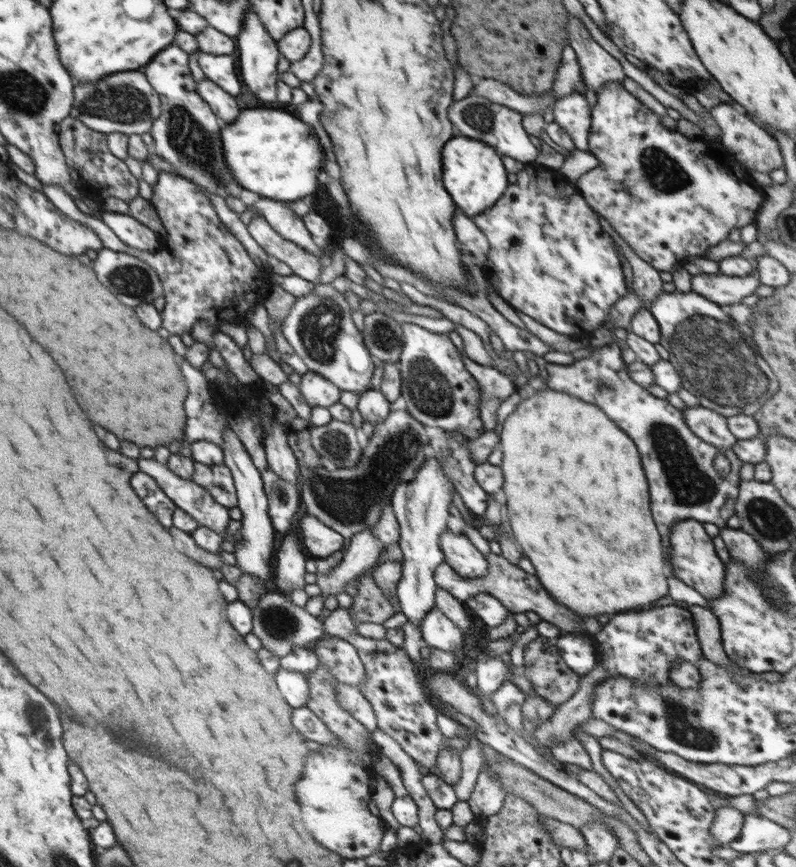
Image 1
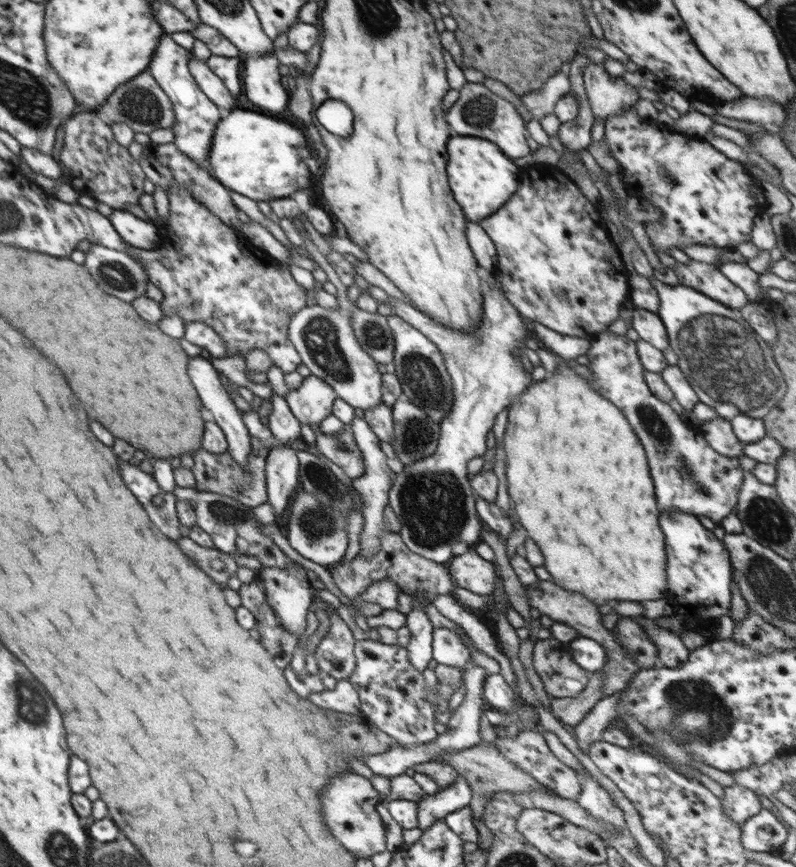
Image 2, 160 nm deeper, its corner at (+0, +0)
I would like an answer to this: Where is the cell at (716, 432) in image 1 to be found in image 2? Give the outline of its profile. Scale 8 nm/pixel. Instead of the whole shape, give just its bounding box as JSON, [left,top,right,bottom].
[699,418,745,458]

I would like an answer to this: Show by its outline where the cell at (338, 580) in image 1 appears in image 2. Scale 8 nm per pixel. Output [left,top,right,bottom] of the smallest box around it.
[351,417,395,557]

